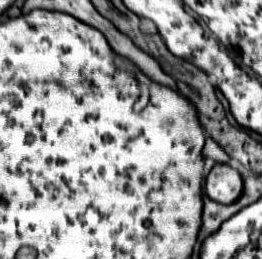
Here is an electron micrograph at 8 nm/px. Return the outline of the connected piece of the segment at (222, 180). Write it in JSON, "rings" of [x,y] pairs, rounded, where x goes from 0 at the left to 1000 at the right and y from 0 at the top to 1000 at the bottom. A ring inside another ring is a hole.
{"rings":[[[821,637],[782,691],[782,753],[844,792],[882,792],[927,737],[927,691],[912,660],[874,637]]]}

